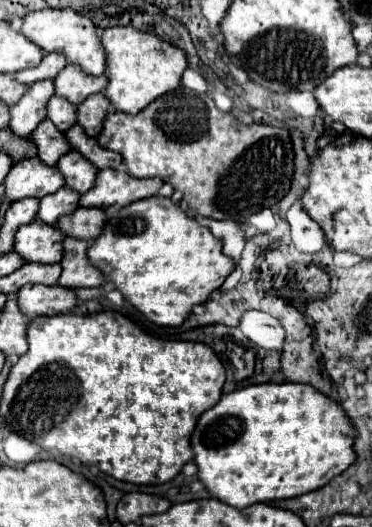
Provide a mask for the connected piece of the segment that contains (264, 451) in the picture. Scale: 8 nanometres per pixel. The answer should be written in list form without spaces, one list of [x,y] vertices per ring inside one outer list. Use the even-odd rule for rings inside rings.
[[[262,383],[222,395],[222,399],[198,419],[190,443],[194,449],[198,479],[208,489],[210,497],[244,509],[254,503],[292,499],[326,485],[354,463],[356,453],[352,449],[352,435],[354,427],[340,405],[310,385]]]

